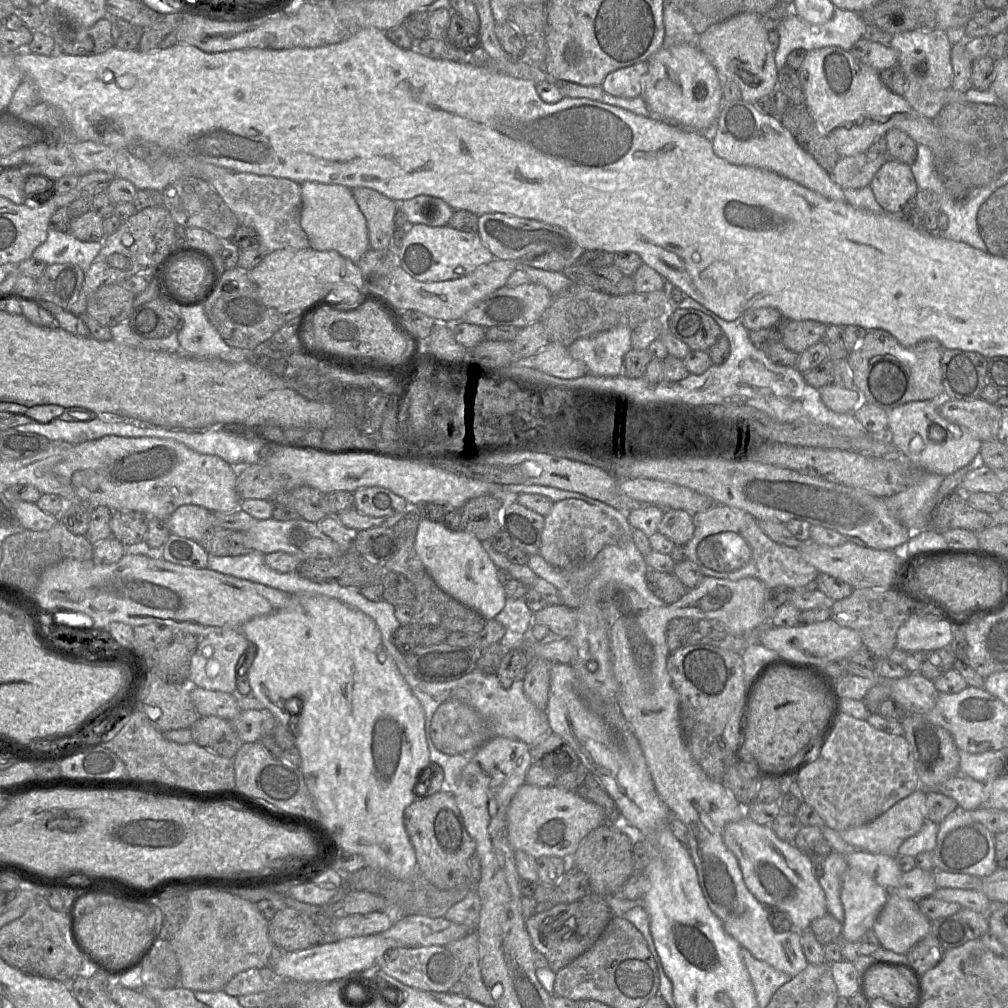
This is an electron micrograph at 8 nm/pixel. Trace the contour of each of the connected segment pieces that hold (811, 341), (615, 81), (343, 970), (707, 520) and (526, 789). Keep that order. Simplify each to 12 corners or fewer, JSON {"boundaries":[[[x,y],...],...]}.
{"boundaries":[[[789,320],[781,342],[800,354],[823,339],[827,326]],[[647,62],[609,73],[601,88],[617,97],[642,92]],[[382,934],[284,953],[283,980],[327,983],[406,947]],[[721,504],[684,545],[704,576],[812,587],[818,570]],[[526,782],[507,838],[534,859],[570,861],[604,822],[575,791]]]}

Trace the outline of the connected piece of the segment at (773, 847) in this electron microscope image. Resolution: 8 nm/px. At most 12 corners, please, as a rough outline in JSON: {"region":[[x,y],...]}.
{"region":[[745,816],[724,827],[754,897],[802,933],[828,912],[810,856]]}

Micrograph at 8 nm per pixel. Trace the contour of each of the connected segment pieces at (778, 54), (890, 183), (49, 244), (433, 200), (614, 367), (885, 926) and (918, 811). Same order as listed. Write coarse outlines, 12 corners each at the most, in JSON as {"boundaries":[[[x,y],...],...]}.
{"boundaries":[[[835,7],[825,24],[812,25],[796,13],[776,28],[778,70],[795,49],[834,46],[851,50],[864,36],[860,13]],[[889,159],[870,182],[886,213],[919,191],[909,165]],[[49,227],[32,257],[86,271],[103,241],[83,242]],[[419,195],[398,204],[411,224],[448,225],[444,200]],[[629,326],[577,339],[570,355],[596,376],[622,374]],[[889,890],[872,930],[906,955],[931,932],[917,901]],[[918,788],[874,820],[838,831],[856,850],[896,857],[925,822]]]}

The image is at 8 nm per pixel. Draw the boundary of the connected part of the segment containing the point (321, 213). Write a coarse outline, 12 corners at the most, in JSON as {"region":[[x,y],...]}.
{"region":[[301,184],[310,248],[358,263],[370,249],[352,189]]}

